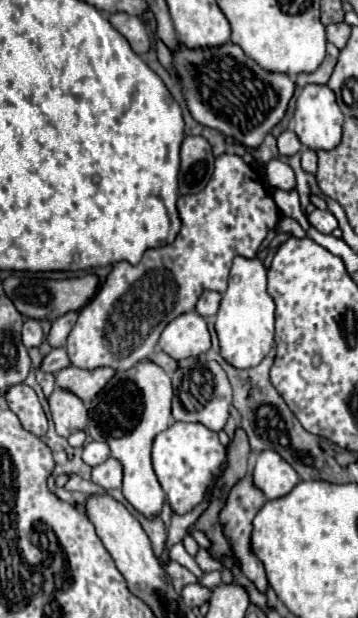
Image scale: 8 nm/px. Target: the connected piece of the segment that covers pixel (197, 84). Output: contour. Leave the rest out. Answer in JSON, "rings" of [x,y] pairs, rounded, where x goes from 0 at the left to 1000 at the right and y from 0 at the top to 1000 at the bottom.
{"rings":[[[645,68],[578,81],[528,81],[506,74],[506,81],[483,87],[483,104],[539,191],[567,204],[651,220],[701,243],[718,243],[746,214],[791,191],[824,146],[824,133],[802,120],[735,113]]]}

